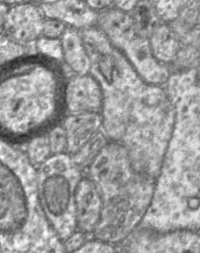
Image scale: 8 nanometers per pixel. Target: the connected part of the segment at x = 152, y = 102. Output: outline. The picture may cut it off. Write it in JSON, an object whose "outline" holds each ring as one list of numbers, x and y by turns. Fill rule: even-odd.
{"outline":[[97,25,82,28,81,37,90,60,88,74,98,82,102,92,101,130,110,141,118,142,127,148,131,165,136,172,148,174,156,180,161,172,175,120,175,111,165,90,162,86,143,81,126,56,112,45]]}

